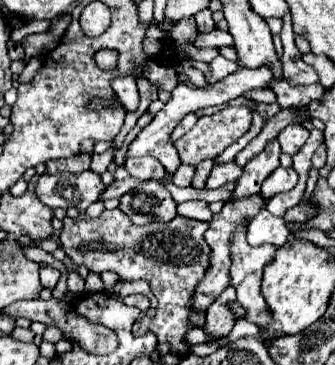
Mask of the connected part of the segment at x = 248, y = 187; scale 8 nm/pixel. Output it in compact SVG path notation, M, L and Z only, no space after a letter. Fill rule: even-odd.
M275 138L275 140L271 140L271 144L267 144L267 146L263 148L261 154L257 154L257 156L245 166L243 176L237 180L233 198L259 194L263 180L265 180L275 168L279 168L279 156L281 156L281 146L279 146L279 142L277 142L277 138Z

